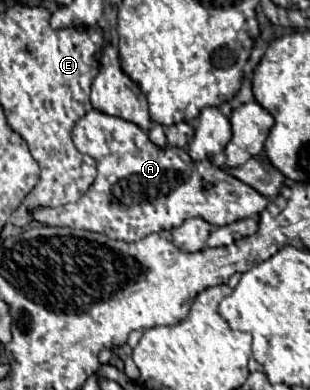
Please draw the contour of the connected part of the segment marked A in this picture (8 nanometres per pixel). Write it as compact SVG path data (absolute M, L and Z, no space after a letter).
M96 109L88 111L82 119L76 121L76 125L72 129L72 141L80 153L96 159L98 175L96 175L94 183L90 185L90 189L76 203L60 205L54 209L36 207L30 211L32 219L36 219L38 223L48 225L48 227L86 229L86 231L108 235L110 239L138 241L150 233L170 231L174 227L180 227L186 219L192 219L192 217L200 217L214 227L230 225L244 217L258 217L268 205L268 199L264 195L260 195L246 183L232 177L226 169L220 169L218 165L214 165L212 159L204 159L204 161L196 163L194 159L190 159L190 155L184 147L168 147L168 145L156 147L148 139L148 133L142 131L138 125L124 121L120 117L110 117Z

